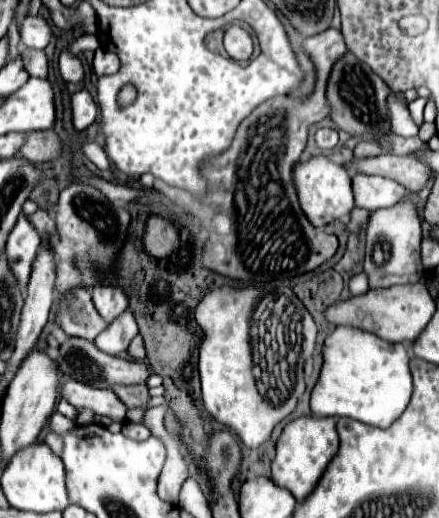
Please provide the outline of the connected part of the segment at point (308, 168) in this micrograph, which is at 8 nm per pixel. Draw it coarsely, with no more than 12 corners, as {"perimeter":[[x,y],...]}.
{"perimeter":[[328,156],[294,164],[298,202],[312,226],[354,208],[352,178]]}

